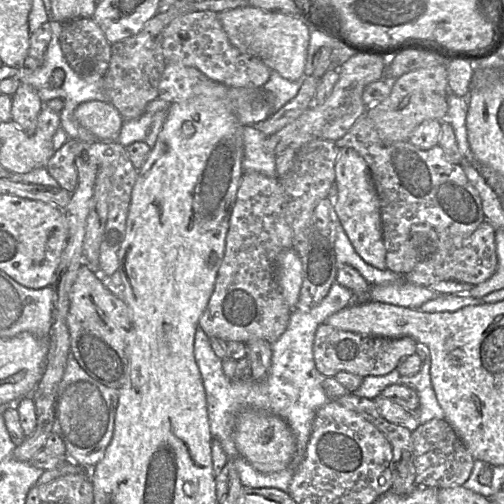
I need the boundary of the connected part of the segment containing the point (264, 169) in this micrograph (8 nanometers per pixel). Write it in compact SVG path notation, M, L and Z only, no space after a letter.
M243 126L244 173L258 172L267 177L276 177L276 157L264 149L267 136L256 126Z

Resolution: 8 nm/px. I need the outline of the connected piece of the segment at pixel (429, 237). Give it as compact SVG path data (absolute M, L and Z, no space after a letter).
M485 220L464 240L457 238L441 240L430 226L417 226L414 228L412 238L417 263L411 272L403 275L403 278L413 285L427 288L442 281L480 284L488 280L498 266L495 235L496 230Z

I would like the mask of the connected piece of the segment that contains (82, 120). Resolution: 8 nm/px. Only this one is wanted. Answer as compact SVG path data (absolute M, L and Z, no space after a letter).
M97 100L81 103L74 112L76 122L95 139L117 141L123 119L113 105Z

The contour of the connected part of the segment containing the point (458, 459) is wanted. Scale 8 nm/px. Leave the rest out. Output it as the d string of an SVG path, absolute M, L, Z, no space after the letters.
M431 420L412 431L415 483L418 488L462 486L470 477L475 459L446 420Z

